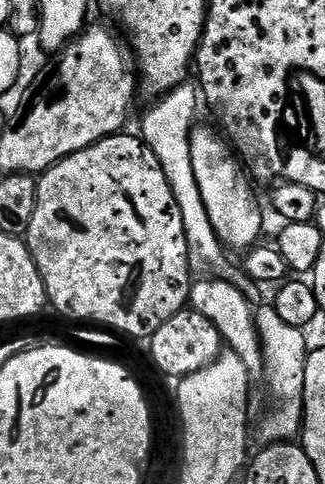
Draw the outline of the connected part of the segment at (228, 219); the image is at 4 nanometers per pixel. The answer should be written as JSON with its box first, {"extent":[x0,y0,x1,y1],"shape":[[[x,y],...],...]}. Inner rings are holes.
{"extent":[192,126,263,250],"shape":[[[196,126],[192,130],[193,174],[197,174],[197,186],[201,186],[205,210],[209,210],[209,220],[223,247],[227,250],[232,248],[247,250],[260,243],[263,212],[255,201],[255,192],[251,189],[252,181],[240,157],[233,151],[232,145],[218,131],[216,132],[210,132],[203,126]]]}

